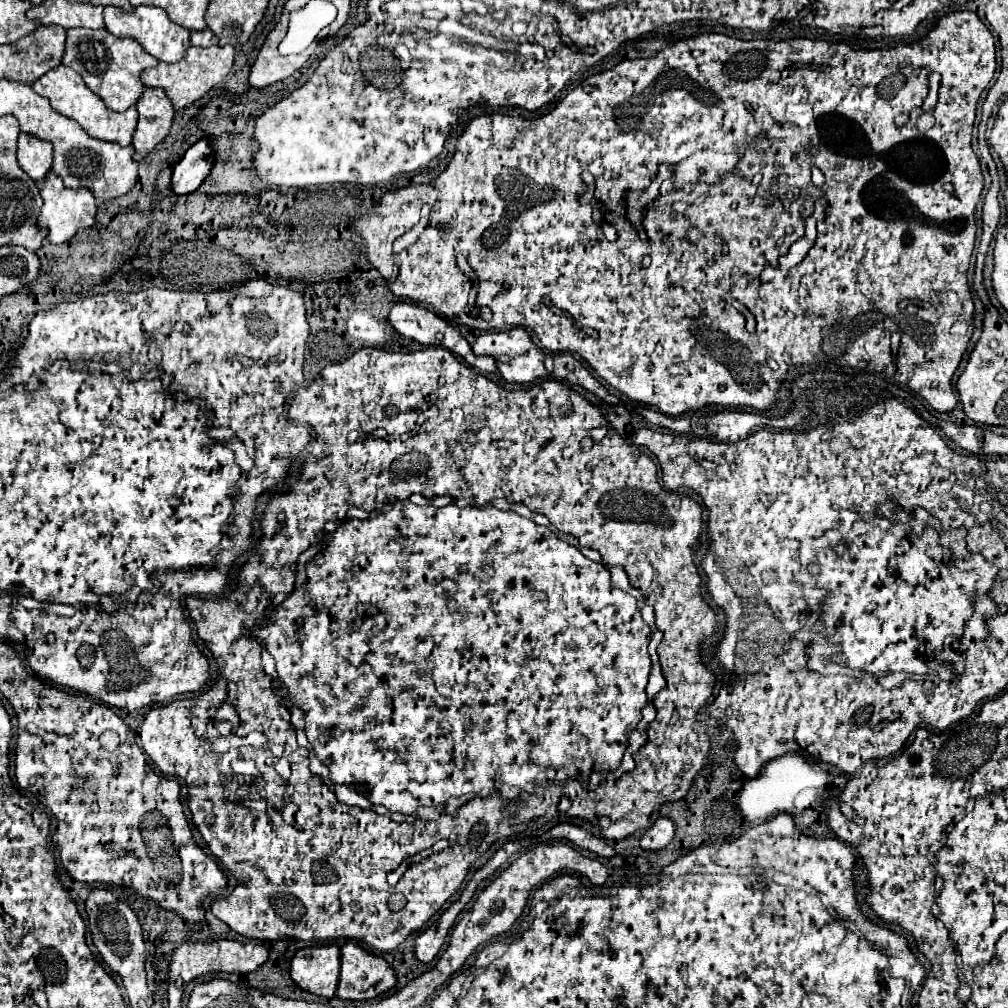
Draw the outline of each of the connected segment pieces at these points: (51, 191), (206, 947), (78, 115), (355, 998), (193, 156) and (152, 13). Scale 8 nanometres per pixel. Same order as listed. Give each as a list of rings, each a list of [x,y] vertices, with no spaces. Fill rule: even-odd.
[[[54,172],[48,174],[48,178],[42,186],[42,198],[44,198],[44,206],[42,206],[38,224],[42,228],[50,230],[48,242],[52,242],[52,244],[70,242],[78,230],[90,228],[96,222],[96,208],[98,208],[96,198],[92,194],[88,194],[88,190],[68,190]]]
[[[216,940],[216,942],[198,942],[198,944],[182,944],[174,950],[170,962],[170,982],[178,978],[188,984],[200,976],[214,972],[230,972],[230,974],[250,974],[258,966],[268,960],[268,948],[252,942],[236,942],[236,940]]]
[[[58,66],[56,70],[50,70],[48,74],[40,76],[36,82],[32,82],[32,88],[34,88],[36,94],[48,98],[52,108],[58,114],[76,120],[82,126],[82,130],[86,130],[92,138],[106,140],[106,142],[118,142],[120,146],[130,146],[132,144],[132,134],[136,130],[136,120],[138,120],[136,108],[132,106],[124,114],[116,114],[116,112],[108,110],[104,106],[104,102],[92,90],[88,90],[84,80],[72,68]]]
[[[356,942],[342,946],[342,974],[336,996],[350,1002],[366,1002],[382,996],[396,986],[398,978],[392,966]]]
[[[210,136],[198,140],[184,158],[176,164],[172,174],[172,188],[176,194],[190,194],[198,190],[198,186],[206,180],[214,164],[214,152],[210,144]]]
[[[106,6],[104,8],[104,22],[108,32],[112,32],[118,38],[134,38],[148,50],[152,56],[156,56],[162,62],[178,62],[186,56],[186,50],[190,48],[190,32],[178,24],[174,24],[164,10],[154,8],[154,6],[138,6],[134,12],[124,12],[116,6]]]

